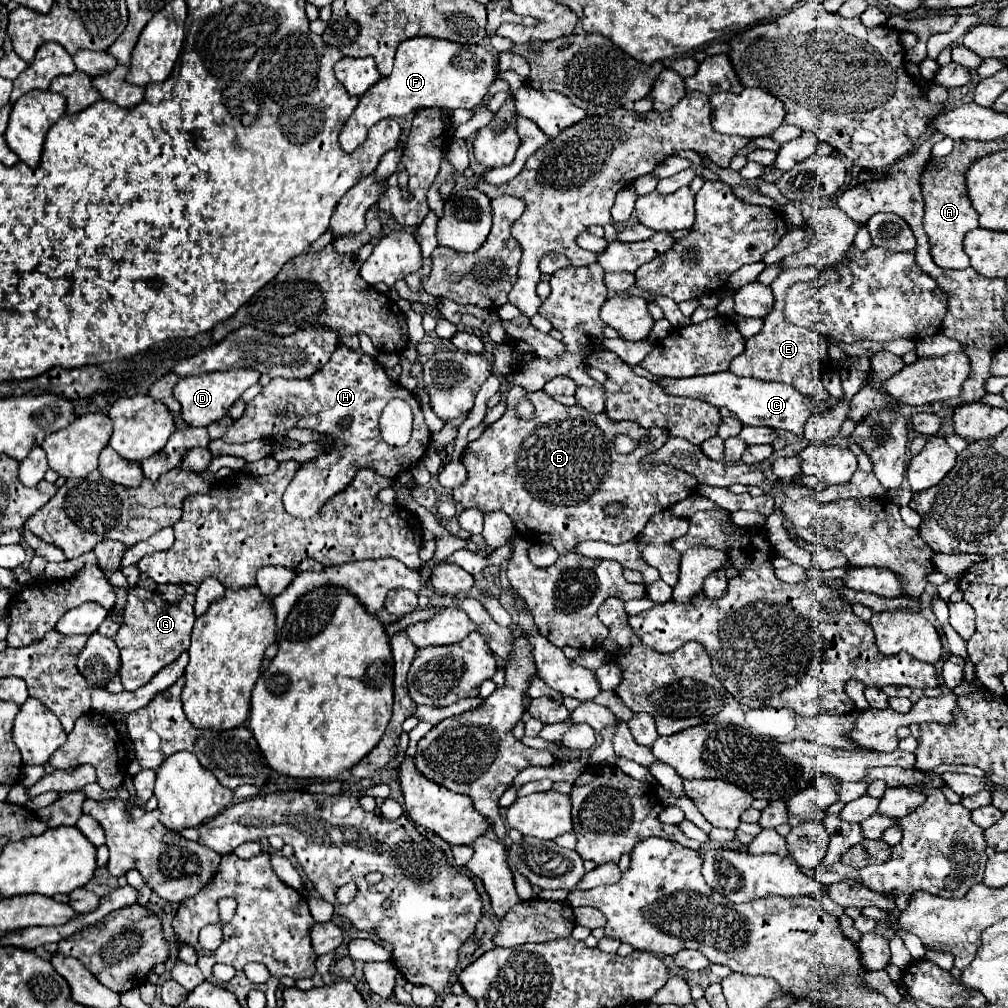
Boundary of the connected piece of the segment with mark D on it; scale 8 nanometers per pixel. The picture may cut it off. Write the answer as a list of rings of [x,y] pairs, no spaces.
[[[236,369],[236,371],[212,371],[196,377],[182,377],[174,387],[174,399],[182,405],[182,419],[192,427],[206,427],[212,421],[224,417],[234,401],[254,383],[258,383],[260,373],[252,369]]]

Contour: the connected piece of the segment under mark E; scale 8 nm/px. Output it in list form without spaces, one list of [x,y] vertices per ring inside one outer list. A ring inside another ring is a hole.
[[[796,267],[796,269],[786,269],[782,271],[774,283],[770,285],[772,293],[774,293],[774,309],[764,317],[764,327],[758,335],[750,337],[746,343],[746,351],[742,355],[738,355],[736,359],[732,359],[730,363],[730,371],[738,377],[754,377],[754,379],[776,379],[782,383],[792,383],[792,377],[796,377],[796,389],[802,391],[802,369],[810,367],[818,367],[818,363],[828,363],[828,343],[822,335],[818,335],[816,331],[792,325],[786,321],[784,317],[784,299],[788,289],[798,283],[798,281],[812,281],[816,279],[816,267]]]

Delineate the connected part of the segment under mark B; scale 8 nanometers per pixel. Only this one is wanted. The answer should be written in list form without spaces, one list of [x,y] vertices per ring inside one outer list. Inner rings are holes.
[[[512,387],[506,395],[506,413],[496,423],[486,427],[482,437],[468,443],[462,455],[462,463],[468,469],[468,481],[456,487],[452,491],[452,497],[462,509],[478,509],[482,513],[504,511],[506,515],[510,515],[516,531],[524,539],[538,543],[544,539],[544,535],[548,535],[548,543],[552,543],[560,555],[570,553],[572,547],[576,547],[576,543],[584,539],[598,539],[598,541],[620,545],[634,539],[634,535],[644,529],[646,521],[654,513],[668,509],[670,505],[694,495],[698,487],[692,475],[680,469],[672,469],[668,465],[656,467],[652,471],[640,469],[642,457],[658,449],[662,443],[666,443],[668,437],[670,437],[668,431],[658,427],[642,429],[640,425],[632,421],[614,421],[606,413],[596,415],[586,411],[580,405],[566,407],[554,401],[552,397],[544,395],[544,391],[526,393],[522,387]],[[520,397],[528,397],[536,409],[536,417],[528,423],[520,421],[514,413],[514,405]],[[618,433],[624,433],[636,441],[640,439],[646,439],[646,441],[640,443],[632,453],[618,455],[612,443],[614,435]],[[612,501],[624,503],[626,509],[616,517],[606,517],[604,507],[606,503],[612,503]]]

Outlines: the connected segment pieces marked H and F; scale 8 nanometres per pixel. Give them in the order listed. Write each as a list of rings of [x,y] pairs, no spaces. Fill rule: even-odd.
[[[342,343],[336,345],[330,361],[312,377],[272,379],[266,387],[262,387],[260,395],[246,403],[244,415],[236,419],[232,427],[228,427],[224,433],[224,443],[246,443],[256,439],[288,441],[286,435],[294,427],[314,431],[330,437],[332,441],[318,441],[320,445],[326,445],[328,451],[316,459],[300,463],[296,477],[288,485],[284,509],[292,517],[314,517],[326,499],[340,493],[360,469],[372,469],[378,475],[396,479],[400,473],[410,471],[424,457],[430,443],[430,431],[424,423],[424,415],[416,397],[398,381],[390,379],[374,357],[348,349]],[[394,397],[408,401],[414,411],[412,437],[400,449],[384,443],[378,429],[380,413]]]
[[[412,37],[400,43],[394,69],[388,77],[382,77],[362,97],[350,119],[340,133],[340,145],[346,153],[352,153],[366,141],[368,129],[386,117],[406,117],[416,109],[442,107],[442,109],[474,109],[480,105],[488,87],[496,81],[494,55],[480,45],[462,45],[436,37]]]

